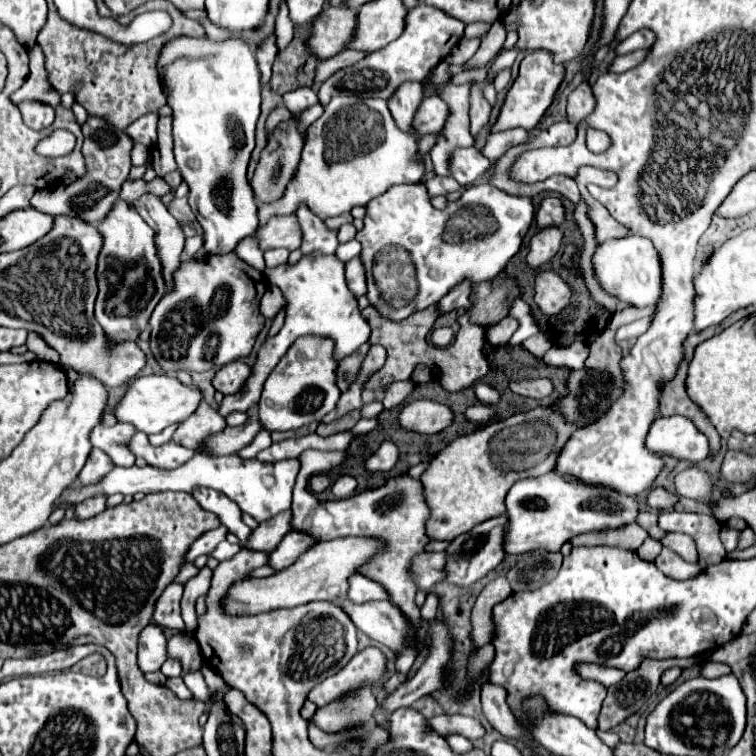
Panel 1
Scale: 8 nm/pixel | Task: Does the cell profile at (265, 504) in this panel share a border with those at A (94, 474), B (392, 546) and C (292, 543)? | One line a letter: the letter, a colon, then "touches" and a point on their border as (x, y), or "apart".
A: touches (95, 481)
B: touches (295, 483)
C: apart

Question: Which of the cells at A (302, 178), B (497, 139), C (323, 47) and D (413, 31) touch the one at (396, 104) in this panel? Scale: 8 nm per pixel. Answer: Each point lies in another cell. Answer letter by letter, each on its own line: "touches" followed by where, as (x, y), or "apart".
A: touches (396, 124)
B: apart
C: apart
D: touches (402, 84)

